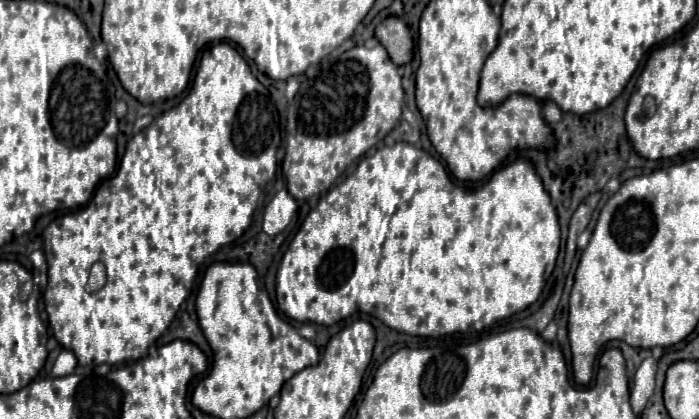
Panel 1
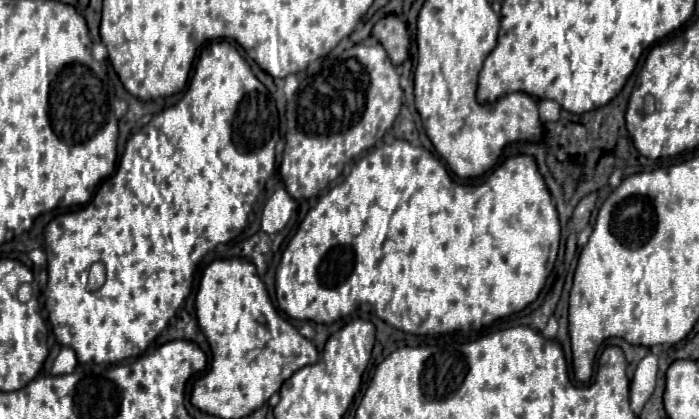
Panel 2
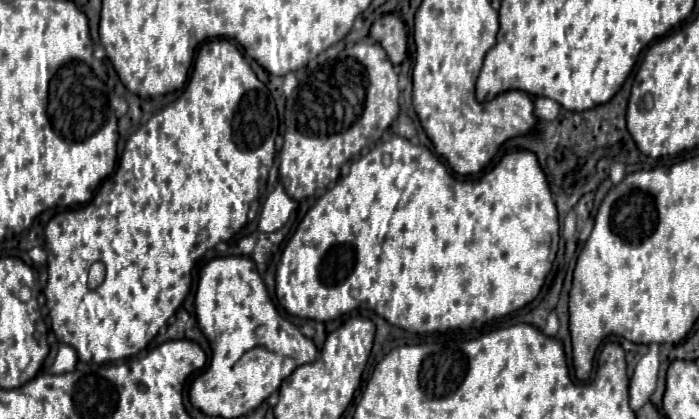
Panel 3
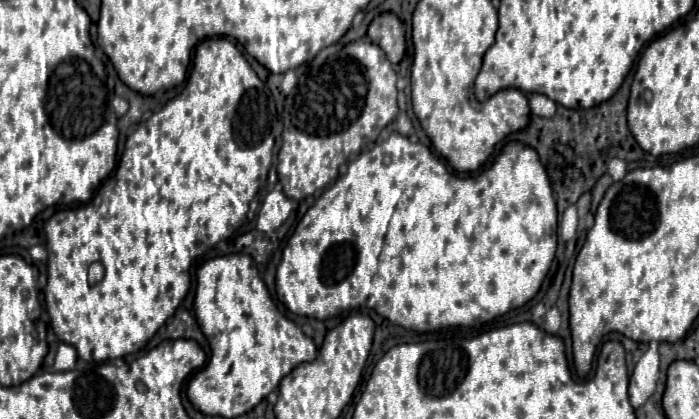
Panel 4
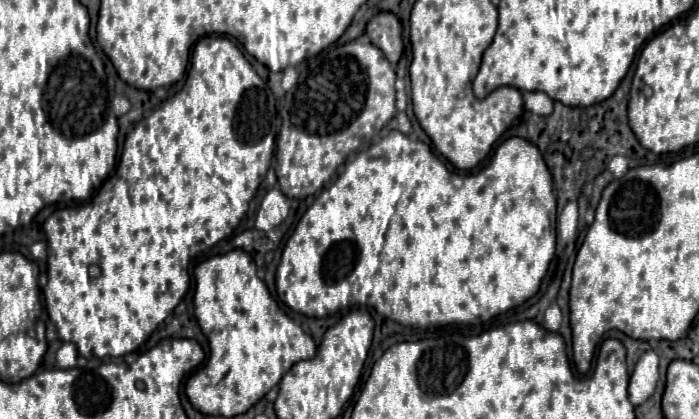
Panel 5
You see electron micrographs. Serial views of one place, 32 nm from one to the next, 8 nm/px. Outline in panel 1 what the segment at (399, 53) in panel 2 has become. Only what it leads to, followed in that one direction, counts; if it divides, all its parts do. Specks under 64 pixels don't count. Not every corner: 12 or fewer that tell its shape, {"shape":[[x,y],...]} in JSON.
{"shape":[[388,16],[374,36],[396,66],[410,62],[412,36],[400,18]]}

